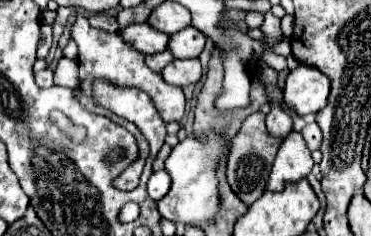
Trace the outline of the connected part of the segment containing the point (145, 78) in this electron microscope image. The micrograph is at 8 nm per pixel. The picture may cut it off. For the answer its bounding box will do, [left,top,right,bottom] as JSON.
[71,16,185,190]

